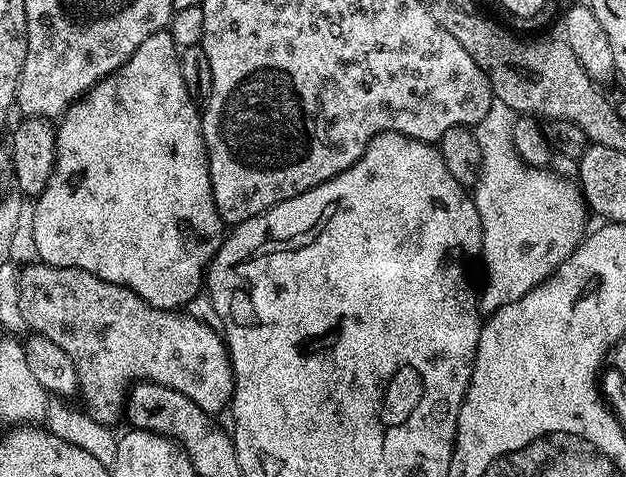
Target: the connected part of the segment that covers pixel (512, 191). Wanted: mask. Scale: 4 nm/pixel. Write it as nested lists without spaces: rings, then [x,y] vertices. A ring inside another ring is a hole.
[[[494,100],[487,115],[475,126],[477,148],[483,151],[481,174],[475,184],[475,200],[483,231],[481,255],[485,265],[485,289],[483,285],[479,293],[479,309],[485,315],[507,303],[515,303],[515,299],[523,299],[527,291],[534,289],[540,281],[546,281],[577,250],[587,233],[587,206],[581,189],[572,180],[558,176],[548,168],[536,169],[523,163],[513,142],[514,120],[513,110],[502,101]]]

